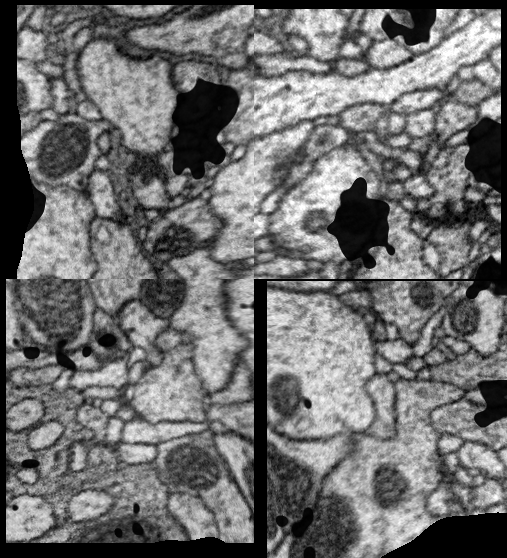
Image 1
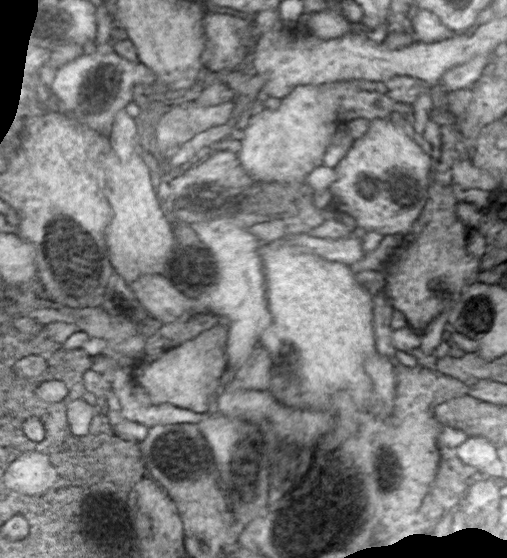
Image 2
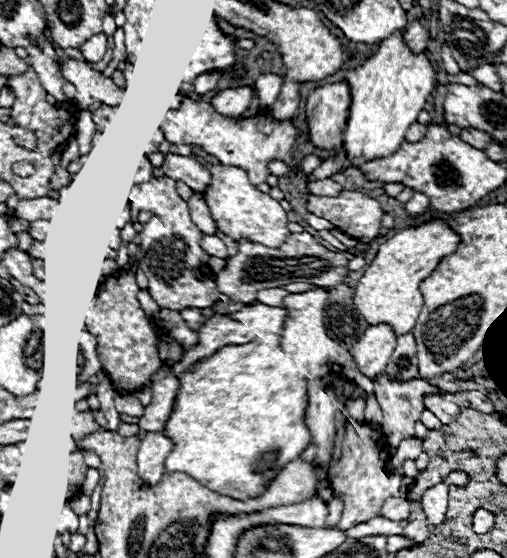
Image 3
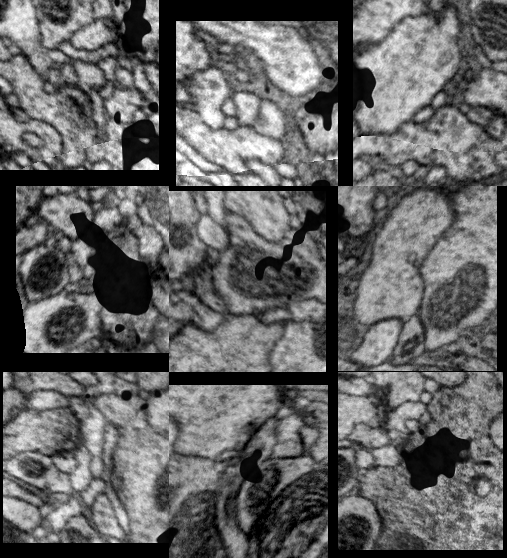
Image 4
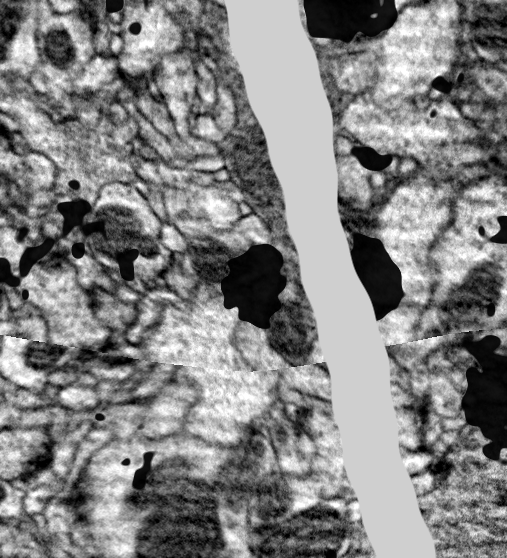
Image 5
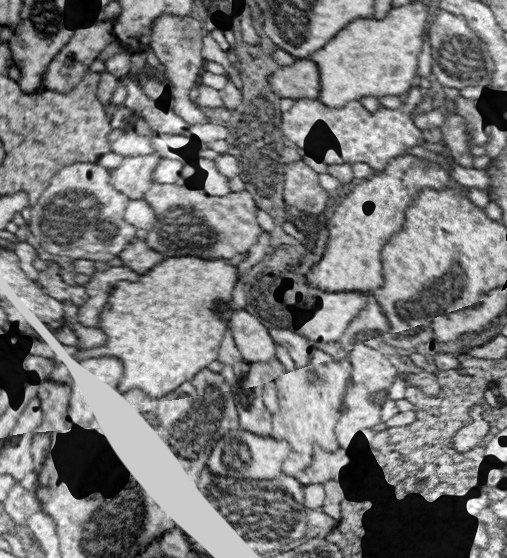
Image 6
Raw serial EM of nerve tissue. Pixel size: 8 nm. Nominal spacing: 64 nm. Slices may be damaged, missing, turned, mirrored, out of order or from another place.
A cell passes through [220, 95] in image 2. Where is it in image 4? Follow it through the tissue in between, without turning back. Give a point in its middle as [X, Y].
[357, 170]

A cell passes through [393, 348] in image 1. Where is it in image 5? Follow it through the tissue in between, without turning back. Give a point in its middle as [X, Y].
[110, 370]

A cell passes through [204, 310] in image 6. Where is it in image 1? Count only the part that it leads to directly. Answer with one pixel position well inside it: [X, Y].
[325, 350]

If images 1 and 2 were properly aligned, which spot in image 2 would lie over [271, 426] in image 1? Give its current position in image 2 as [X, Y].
[273, 397]

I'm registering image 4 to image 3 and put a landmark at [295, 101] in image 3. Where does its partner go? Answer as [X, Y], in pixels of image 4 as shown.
[277, 115]

